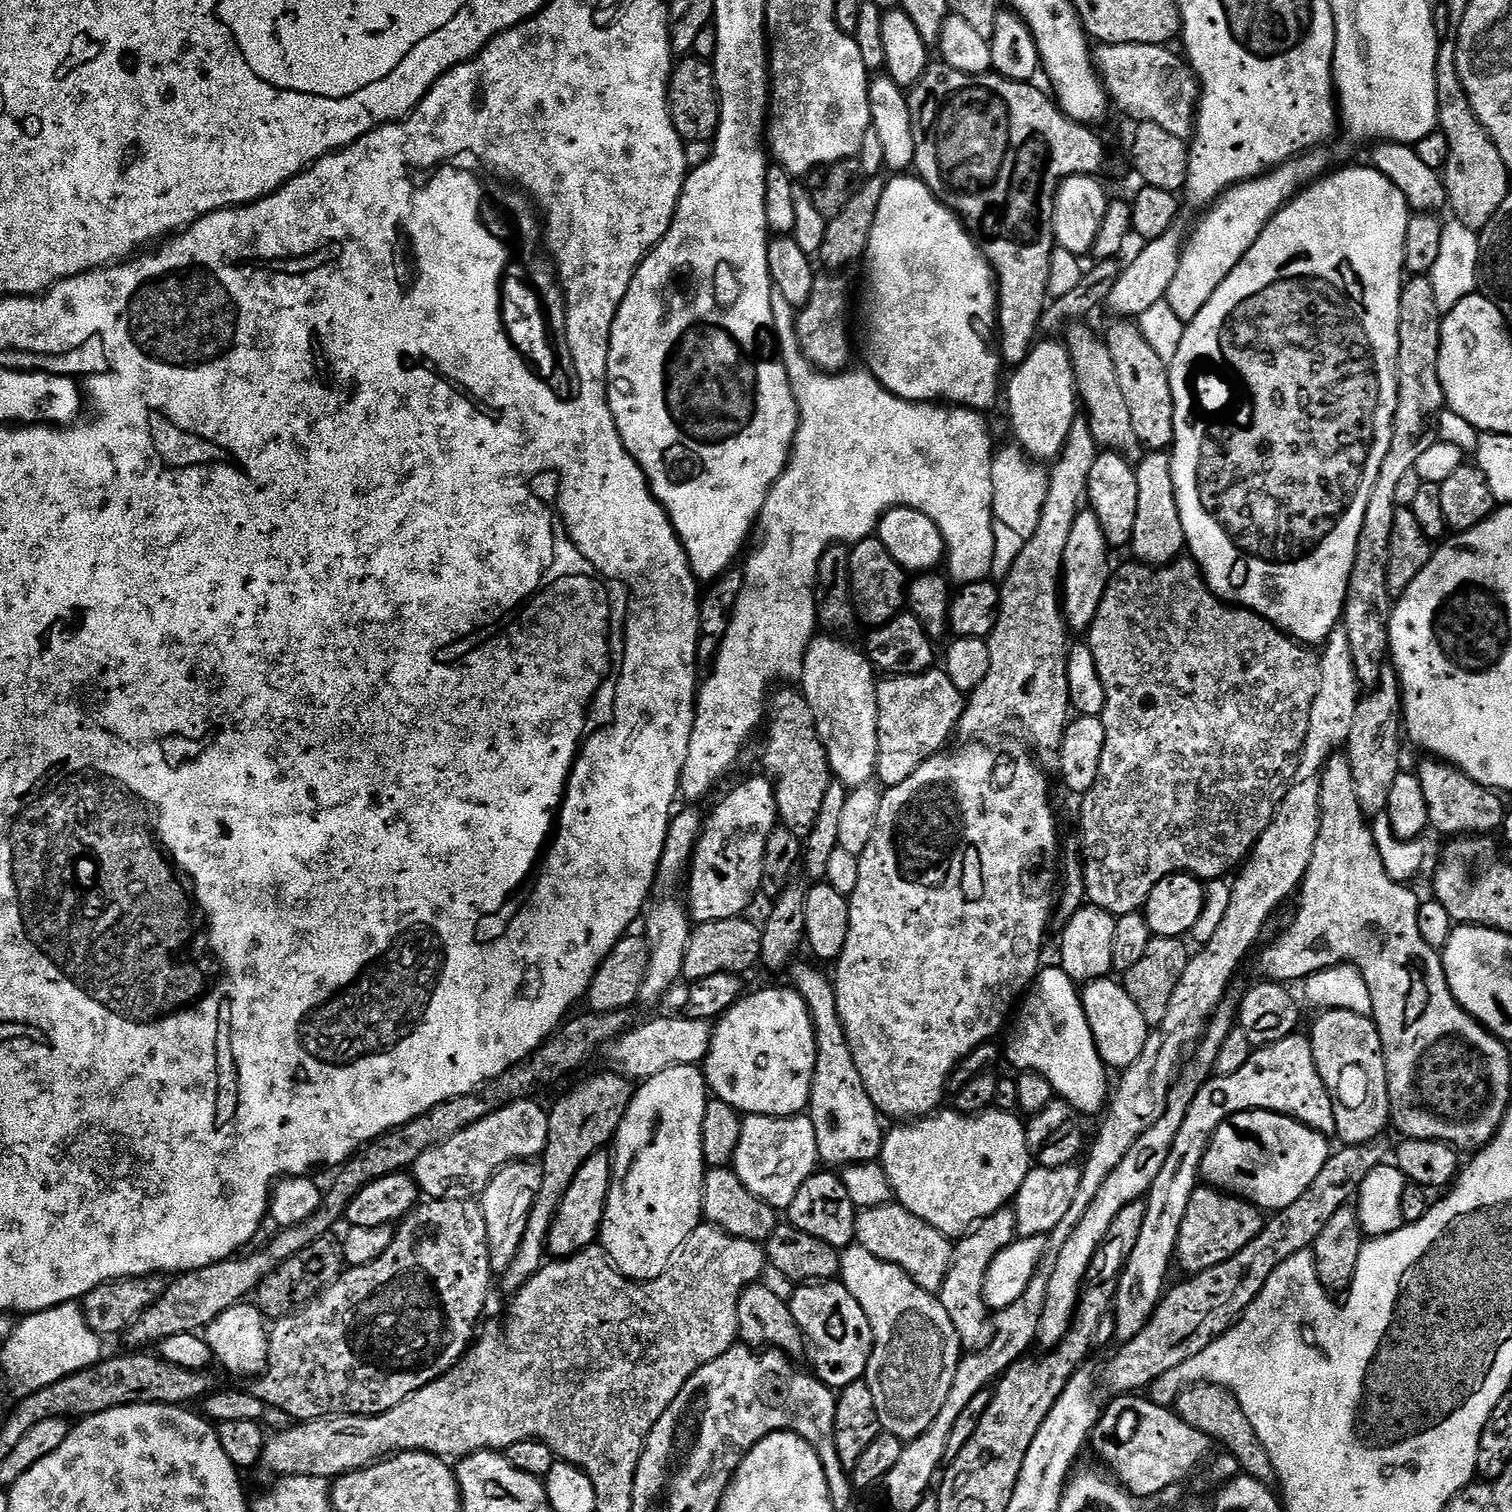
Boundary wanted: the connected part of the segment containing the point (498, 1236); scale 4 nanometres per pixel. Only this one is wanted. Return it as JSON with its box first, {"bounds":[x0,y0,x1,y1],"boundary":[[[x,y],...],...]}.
{"bounds":[478,1160,542,1274],"boundary":[[[515,1160],[512,1164],[499,1168],[494,1174],[494,1178],[486,1186],[486,1190],[480,1193],[478,1203],[482,1210],[482,1218],[486,1220],[486,1242],[490,1250],[490,1266],[493,1273],[503,1274],[506,1270],[510,1270],[510,1262],[514,1262],[514,1257],[518,1254],[518,1246],[522,1246],[522,1234],[526,1234],[526,1222],[530,1218],[534,1198],[541,1190],[542,1163],[531,1160]]]}

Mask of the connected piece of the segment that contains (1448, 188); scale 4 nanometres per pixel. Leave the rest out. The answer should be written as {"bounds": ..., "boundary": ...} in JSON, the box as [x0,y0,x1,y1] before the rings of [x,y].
{"bounds":[1436,38,1510,230],"boundary":[[[1452,38],[1441,43],[1436,59],[1436,118],[1439,131],[1444,132],[1446,142],[1450,142],[1450,158],[1442,173],[1447,207],[1452,207],[1451,215],[1462,222],[1462,226],[1482,230],[1494,214],[1498,214],[1498,206],[1506,202],[1506,194],[1510,191],[1510,169],[1502,162],[1498,146],[1494,146],[1490,134],[1480,125],[1470,106],[1462,78],[1458,78],[1456,42]]]}

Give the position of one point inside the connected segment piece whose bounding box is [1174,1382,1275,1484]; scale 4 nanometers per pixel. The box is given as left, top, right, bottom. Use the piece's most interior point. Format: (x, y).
(1211, 1409)

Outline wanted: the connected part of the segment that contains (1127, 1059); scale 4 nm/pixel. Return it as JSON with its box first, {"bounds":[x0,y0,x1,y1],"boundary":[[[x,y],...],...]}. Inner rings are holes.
{"bounds":[1082,978,1150,1070],"boundary":[[[1112,978],[1092,981],[1083,989],[1082,1003],[1102,1062],[1109,1069],[1123,1070],[1138,1062],[1138,1054],[1142,1054],[1142,1046],[1146,1046],[1150,1025],[1142,1018],[1142,1010],[1134,1006],[1134,998],[1130,998],[1123,983],[1116,981],[1115,984],[1114,981]]]}

